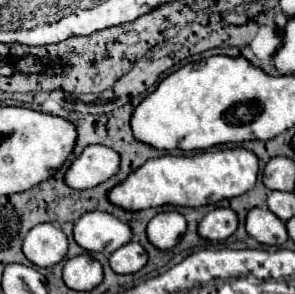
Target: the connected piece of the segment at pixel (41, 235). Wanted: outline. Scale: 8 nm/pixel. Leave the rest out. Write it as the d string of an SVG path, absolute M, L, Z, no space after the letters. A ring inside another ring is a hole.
M39 223L23 241L23 253L37 267L53 267L67 253L67 235L53 223Z

